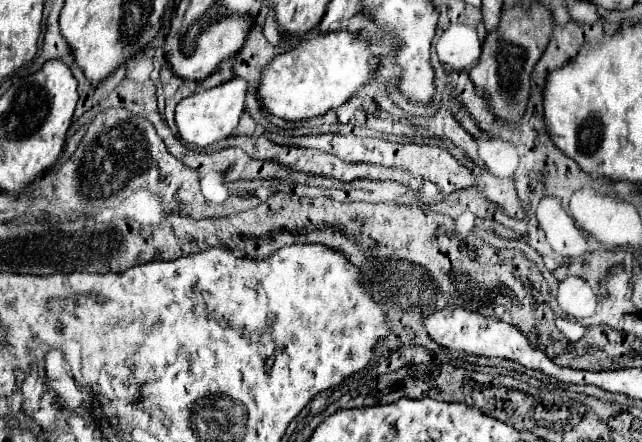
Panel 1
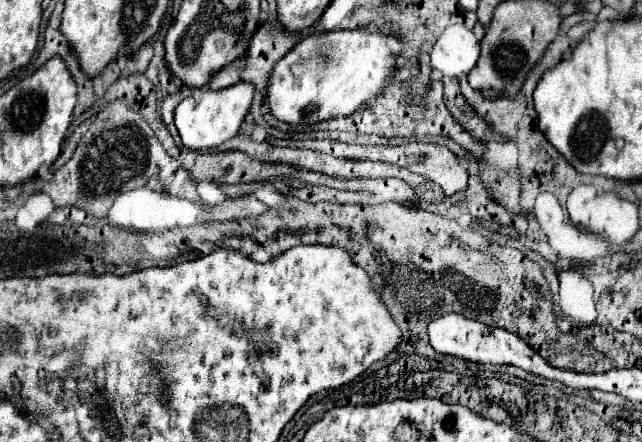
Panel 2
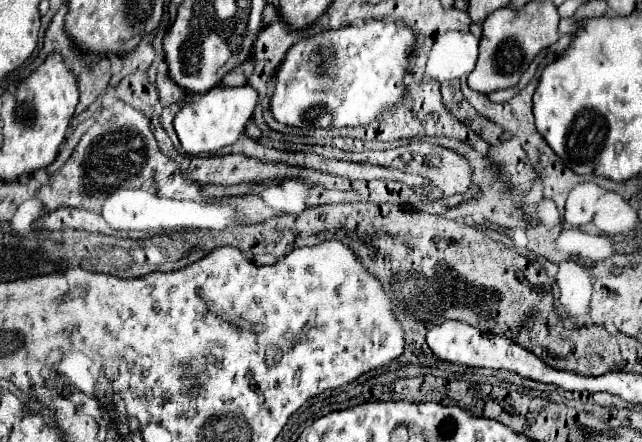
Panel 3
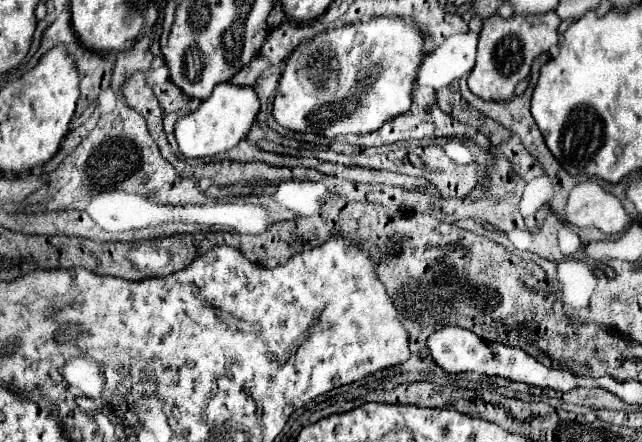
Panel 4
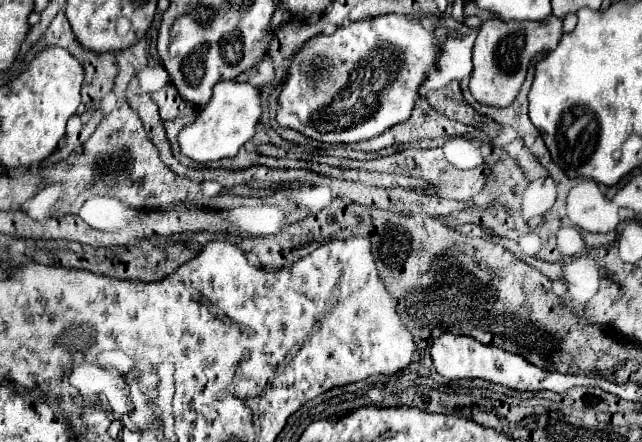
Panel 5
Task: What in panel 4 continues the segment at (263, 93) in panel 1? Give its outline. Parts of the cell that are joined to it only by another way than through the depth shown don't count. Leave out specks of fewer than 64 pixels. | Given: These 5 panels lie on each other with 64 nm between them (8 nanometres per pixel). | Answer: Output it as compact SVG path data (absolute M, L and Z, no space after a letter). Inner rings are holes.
M372 18L368 22L356 22L320 32L304 44L298 44L292 56L288 56L274 96L272 116L282 128L314 132L330 138L340 134L374 132L386 120L404 114L412 104L412 84L418 76L424 54L422 34L414 24L400 18Z

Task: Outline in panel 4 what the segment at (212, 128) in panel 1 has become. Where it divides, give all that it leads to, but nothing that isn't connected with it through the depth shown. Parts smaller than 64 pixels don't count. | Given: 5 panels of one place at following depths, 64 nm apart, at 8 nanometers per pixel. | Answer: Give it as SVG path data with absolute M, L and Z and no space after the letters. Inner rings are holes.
M230 82L218 84L214 92L200 102L200 106L186 116L178 118L174 134L182 156L186 158L212 158L220 152L234 148L242 138L248 136L260 110L260 100L250 86L234 86Z

